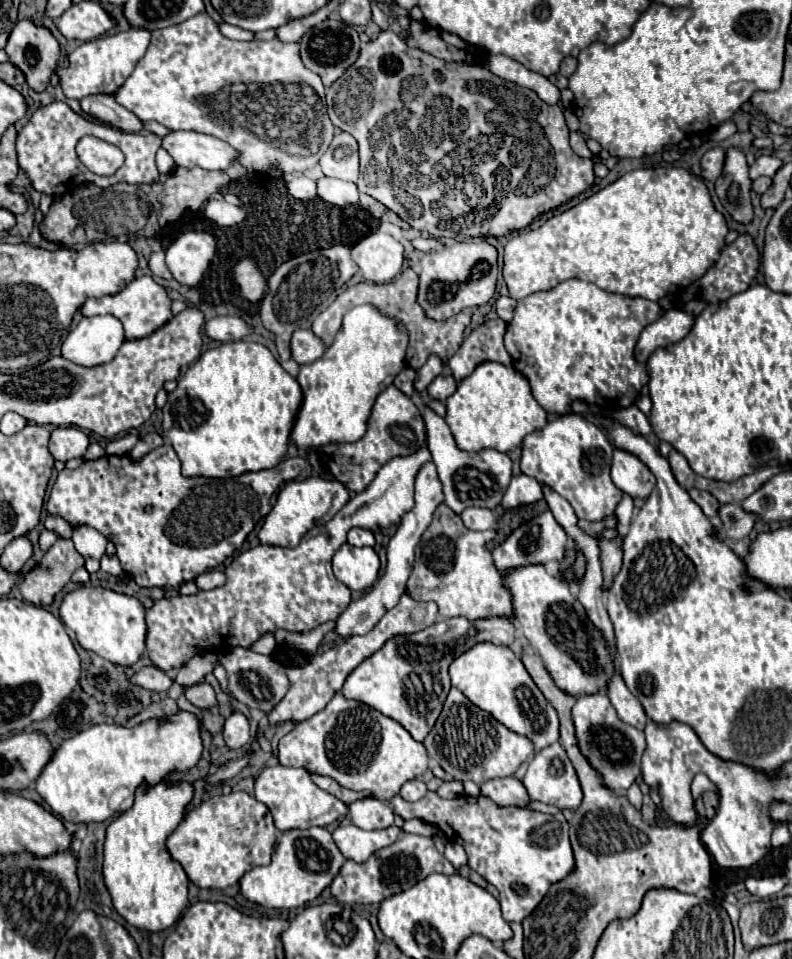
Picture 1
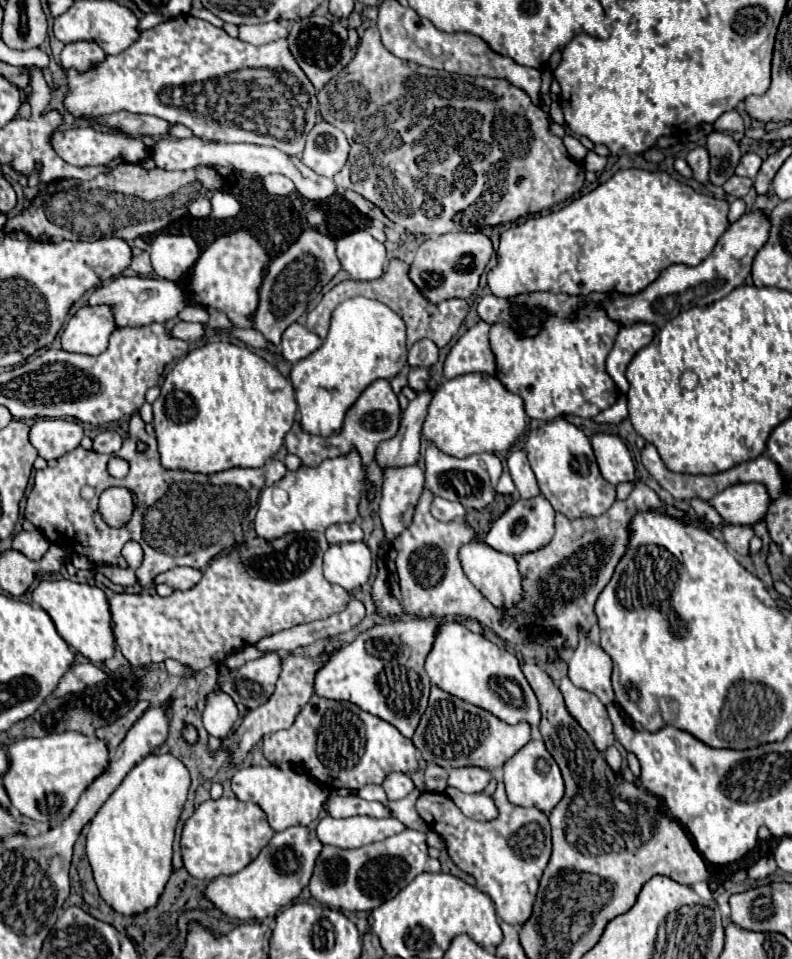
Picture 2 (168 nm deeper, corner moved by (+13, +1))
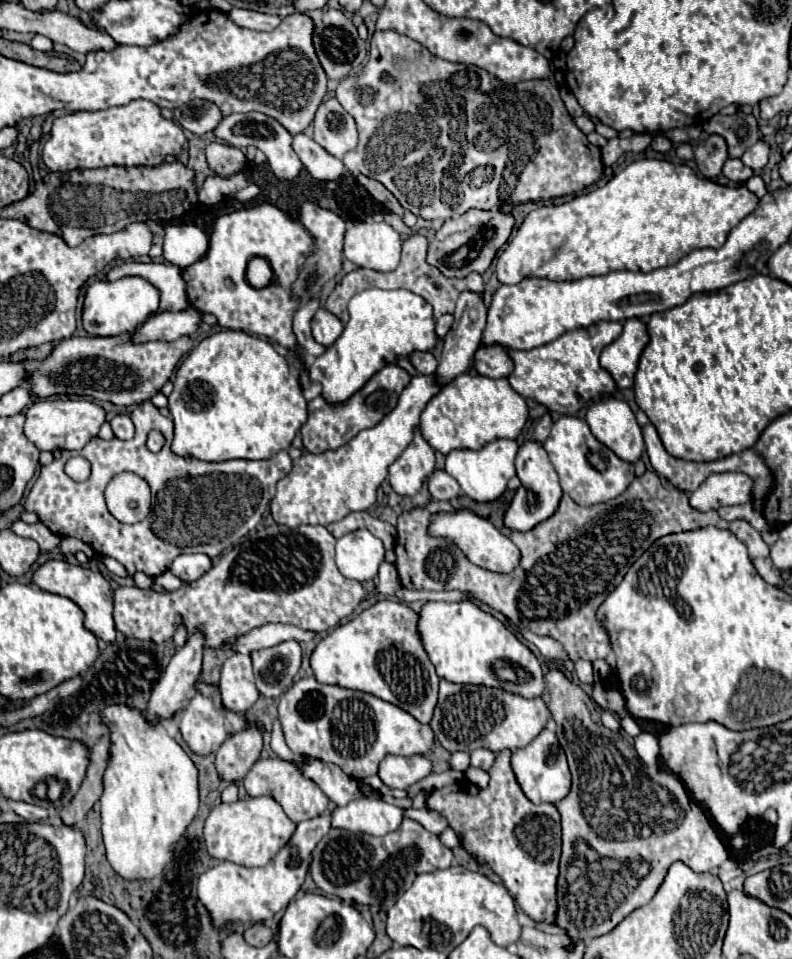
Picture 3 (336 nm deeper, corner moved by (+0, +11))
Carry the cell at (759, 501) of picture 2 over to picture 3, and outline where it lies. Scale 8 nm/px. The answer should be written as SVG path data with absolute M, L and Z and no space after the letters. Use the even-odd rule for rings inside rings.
M713 473L689 495L689 505L703 513L721 505L741 505L749 499L751 481L745 473Z

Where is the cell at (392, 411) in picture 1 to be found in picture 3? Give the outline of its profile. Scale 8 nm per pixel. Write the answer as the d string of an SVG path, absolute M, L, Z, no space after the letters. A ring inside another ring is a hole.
M391 363L391 365L385 365L381 371L377 371L355 395L351 395L343 403L333 405L325 397L313 399L309 403L309 419L301 427L305 449L311 453L335 451L341 445L345 445L347 441L351 441L359 431L377 425L387 413L393 411L393 407L397 405L397 397L401 395L401 389L405 389L405 385L409 385L409 381L411 381L411 375L405 369L401 369L399 365Z

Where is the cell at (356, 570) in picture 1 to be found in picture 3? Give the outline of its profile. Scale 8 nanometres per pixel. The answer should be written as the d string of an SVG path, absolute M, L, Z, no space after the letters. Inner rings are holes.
M357 529L337 539L335 561L347 579L357 579L361 583L371 581L383 559L385 549L381 539L367 529Z

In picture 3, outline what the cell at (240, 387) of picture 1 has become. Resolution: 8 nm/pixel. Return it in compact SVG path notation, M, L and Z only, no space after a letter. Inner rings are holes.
M227 329L205 337L179 365L173 385L169 411L175 421L175 439L171 449L183 457L195 457L201 461L269 459L287 449L295 433L307 421L307 403L299 381L291 375L287 359L279 355L271 343L251 337L245 331Z

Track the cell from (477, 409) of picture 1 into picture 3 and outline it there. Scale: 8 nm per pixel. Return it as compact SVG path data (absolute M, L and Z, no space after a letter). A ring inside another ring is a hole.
M461 373L437 393L421 413L421 433L439 453L453 449L481 449L495 439L515 439L525 427L529 409L507 379L489 379L477 373Z

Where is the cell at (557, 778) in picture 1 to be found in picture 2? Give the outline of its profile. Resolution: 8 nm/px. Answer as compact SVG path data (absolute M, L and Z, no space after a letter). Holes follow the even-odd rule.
M530 741L526 743L514 757L510 757L504 763L504 785L508 799L514 805L520 807L536 807L544 813L550 813L564 797L564 779L562 773L554 761L554 757L548 753L546 745L542 741Z

